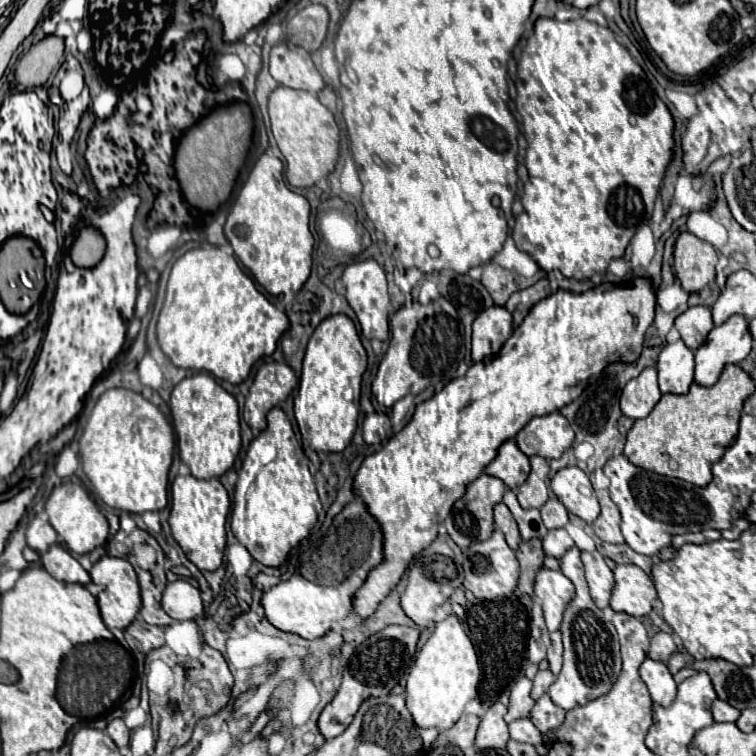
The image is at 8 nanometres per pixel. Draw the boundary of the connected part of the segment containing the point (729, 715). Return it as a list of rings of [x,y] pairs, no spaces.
[[[716,698],[712,704],[712,716],[716,722],[736,722],[740,716],[740,710],[734,708],[732,704],[728,704],[726,700]]]

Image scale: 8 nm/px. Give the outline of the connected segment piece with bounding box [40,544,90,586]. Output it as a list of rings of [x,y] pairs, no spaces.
[[[54,544],[46,554],[42,554],[42,566],[62,582],[78,582],[78,584],[88,584],[90,574],[80,566],[80,562],[62,546]]]

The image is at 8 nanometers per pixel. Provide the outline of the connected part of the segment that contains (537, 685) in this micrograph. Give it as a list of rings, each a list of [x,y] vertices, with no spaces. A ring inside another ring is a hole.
[[[540,670],[538,674],[536,674],[536,678],[534,678],[534,688],[532,688],[532,698],[534,700],[538,700],[548,688],[550,688],[550,684],[556,680],[556,676],[550,672],[550,670]]]

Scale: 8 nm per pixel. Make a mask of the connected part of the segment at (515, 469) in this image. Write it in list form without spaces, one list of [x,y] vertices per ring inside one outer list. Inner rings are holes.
[[[508,440],[484,472],[504,480],[508,486],[520,486],[530,474],[530,458],[516,446],[516,440]]]

